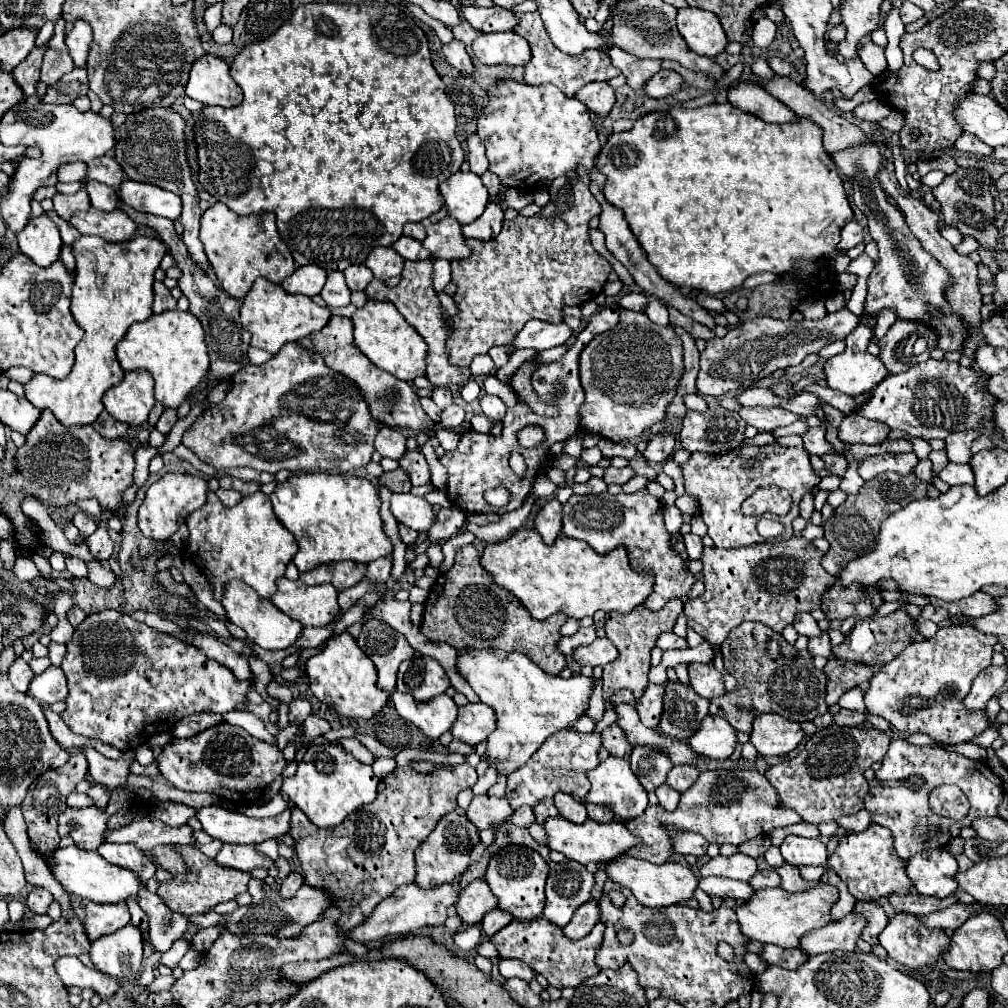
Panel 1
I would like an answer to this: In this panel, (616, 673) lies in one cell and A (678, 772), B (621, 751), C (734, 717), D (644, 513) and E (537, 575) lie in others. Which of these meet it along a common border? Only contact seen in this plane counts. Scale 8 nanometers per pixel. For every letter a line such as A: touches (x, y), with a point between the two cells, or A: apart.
A: apart
B: apart
C: apart
D: touches (661, 608)
E: touches (625, 613)

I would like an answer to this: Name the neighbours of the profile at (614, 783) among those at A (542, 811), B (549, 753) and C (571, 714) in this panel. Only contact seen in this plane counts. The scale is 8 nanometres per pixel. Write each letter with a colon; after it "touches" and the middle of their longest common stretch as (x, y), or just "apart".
A: apart
B: touches (589, 779)
C: apart

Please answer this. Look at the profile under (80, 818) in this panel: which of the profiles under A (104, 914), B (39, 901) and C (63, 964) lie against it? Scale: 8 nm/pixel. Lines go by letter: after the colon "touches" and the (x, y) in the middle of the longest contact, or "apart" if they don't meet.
A: apart
B: apart
C: apart

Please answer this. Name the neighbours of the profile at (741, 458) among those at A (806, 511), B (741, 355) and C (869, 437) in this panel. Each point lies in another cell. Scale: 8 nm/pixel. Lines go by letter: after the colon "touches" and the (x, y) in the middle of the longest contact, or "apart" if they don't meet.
A: touches (799, 501)
B: apart
C: apart

